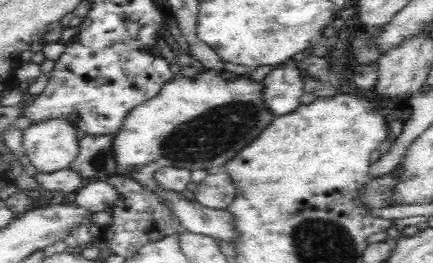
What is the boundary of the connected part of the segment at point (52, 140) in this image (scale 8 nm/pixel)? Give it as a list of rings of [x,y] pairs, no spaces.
[[[63,117],[32,124],[23,132],[23,152],[39,172],[69,168],[79,154],[80,129]]]

